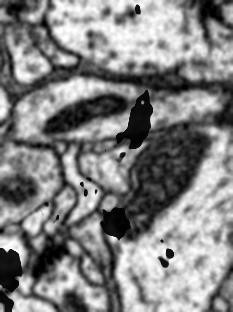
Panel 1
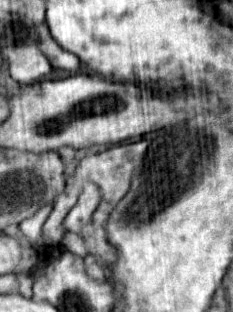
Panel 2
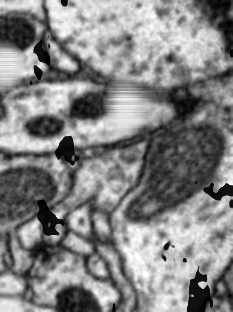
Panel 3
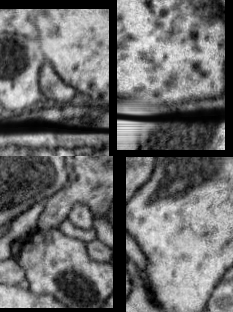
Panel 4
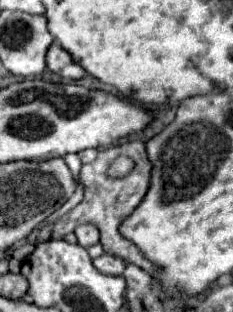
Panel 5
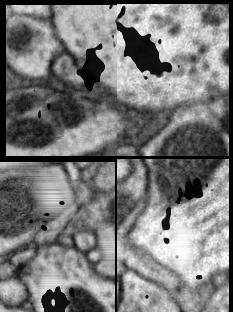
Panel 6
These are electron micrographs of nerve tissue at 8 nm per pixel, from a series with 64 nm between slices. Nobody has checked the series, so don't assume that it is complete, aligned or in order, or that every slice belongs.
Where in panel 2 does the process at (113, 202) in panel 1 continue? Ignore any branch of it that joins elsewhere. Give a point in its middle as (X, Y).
(102, 215)

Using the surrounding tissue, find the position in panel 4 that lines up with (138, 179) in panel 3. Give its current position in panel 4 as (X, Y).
(146, 169)

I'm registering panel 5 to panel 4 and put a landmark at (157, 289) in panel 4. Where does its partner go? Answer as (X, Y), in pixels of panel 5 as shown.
(149, 297)

